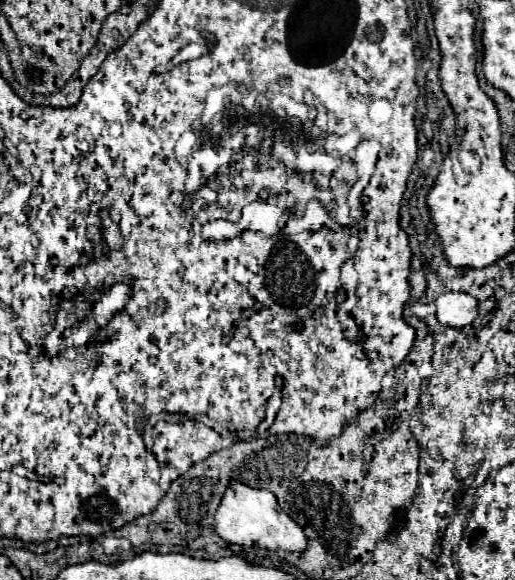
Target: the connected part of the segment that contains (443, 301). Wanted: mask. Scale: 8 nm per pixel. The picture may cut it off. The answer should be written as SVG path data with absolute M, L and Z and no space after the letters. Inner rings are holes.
M445 292L435 300L437 320L451 328L463 328L477 318L477 300L465 292Z

